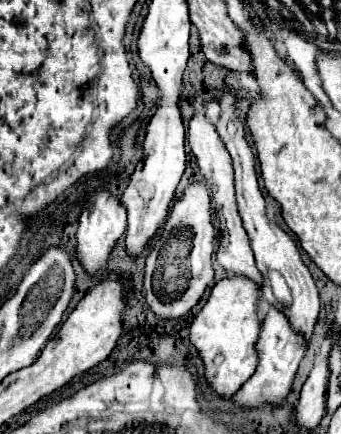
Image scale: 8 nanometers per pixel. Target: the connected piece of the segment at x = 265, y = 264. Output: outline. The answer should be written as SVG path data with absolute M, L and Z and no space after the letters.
M225 89L223 91L223 95L219 97L219 105L221 105L221 115L219 115L219 121L217 121L217 133L219 133L219 139L223 141L223 147L227 149L227 153L231 155L231 165L233 165L233 173L235 173L235 201L237 201L237 209L239 209L239 215L241 215L241 221L243 221L243 227L245 227L245 231L247 231L247 235L249 235L249 239L251 239L251 247L253 247L253 253L255 253L255 261L257 261L257 267L261 269L261 273L265 275L265 285L263 285L263 299L269 303L269 305L277 305L277 307L281 307L279 303L277 303L277 299L275 299L275 295L273 295L273 289L271 289L271 285L269 285L269 279L267 279L267 273L271 271L271 269L275 269L275 271L279 271L283 277L285 277L285 281L289 283L289 289L291 289L291 293L293 293L293 303L291 303L291 309L289 309L289 313L287 313L287 319L289 319L289 325L291 325L291 329L295 331L295 333L299 333L299 335L303 335L303 341L305 341L305 347L309 345L309 341L311 341L311 335L313 335L313 327L315 327L315 323L317 323L317 317L319 317L319 307L321 307L321 303L319 303L319 293L317 293L317 287L315 287L315 281L313 281L313 277L311 277L311 273L309 273L309 269L305 267L305 263L301 261L301 255L299 255L299 251L297 251L297 247L295 247L295 241L279 227L279 225L275 225L275 223L271 223L269 221L269 217L267 217L267 209L265 209L265 199L263 199L263 195L261 195L261 191L259 191L259 183L257 183L257 175L255 175L255 153L253 153L253 149L251 149L251 145L249 145L249 141L247 141L247 135L245 135L245 125L243 125L243 121L239 119L239 113L237 113L237 109L235 109L235 103L237 103L237 97L235 97L235 93L233 91L229 91L229 89Z

